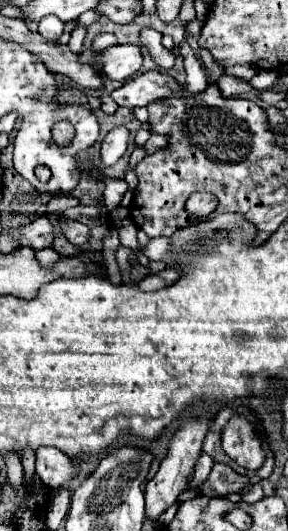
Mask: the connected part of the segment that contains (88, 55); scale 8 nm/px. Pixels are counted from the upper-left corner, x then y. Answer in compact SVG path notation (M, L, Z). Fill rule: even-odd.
M112 45L104 51L90 47L80 53L80 61L110 81L126 81L142 67L142 53L136 45Z

